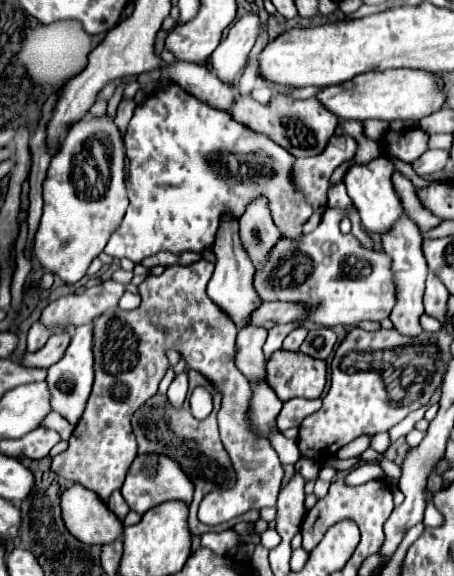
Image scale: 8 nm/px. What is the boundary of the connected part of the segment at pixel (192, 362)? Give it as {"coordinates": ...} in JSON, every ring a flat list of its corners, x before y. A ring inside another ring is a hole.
{"coordinates":[[200,259,192,265,166,267,162,275,158,275,158,277,150,275,150,279,146,279,140,307,136,307,134,311,118,309,118,313,106,311,98,319,92,321,92,327,94,327,94,387,92,387,92,395,88,399,86,411,68,441,68,449,52,459,52,471,56,475,60,475,66,481,78,483,86,489,92,489,104,501,110,497,112,491,122,487,126,471,130,469,130,463,138,455,136,453,138,445,136,445,136,439,132,433,130,415,138,407,142,407,142,403,146,403,150,399,150,395,154,395,158,391,158,383,162,381,164,373,170,367,166,351,174,349,184,357,188,369,202,373,220,393,220,397,222,397,222,407,218,411,220,439,234,463,236,473,238,473,236,487,232,487,228,491,208,493,202,499,200,509,198,509,198,519,206,525,218,525,218,523,230,521,250,509,262,509,262,507,276,505,276,497,280,491,284,471,282,471,280,459,278,459,276,451,272,449,270,441,254,439,254,435,250,435,250,415,246,415,246,411,250,411,248,405,250,405,252,387,250,387,248,379,234,367,234,341,236,341,238,329,234,327,234,323,230,323,230,317,222,309,218,309,214,305,214,301,210,301,206,295,206,283,210,281,212,271,214,271,214,263,208,259]]}

